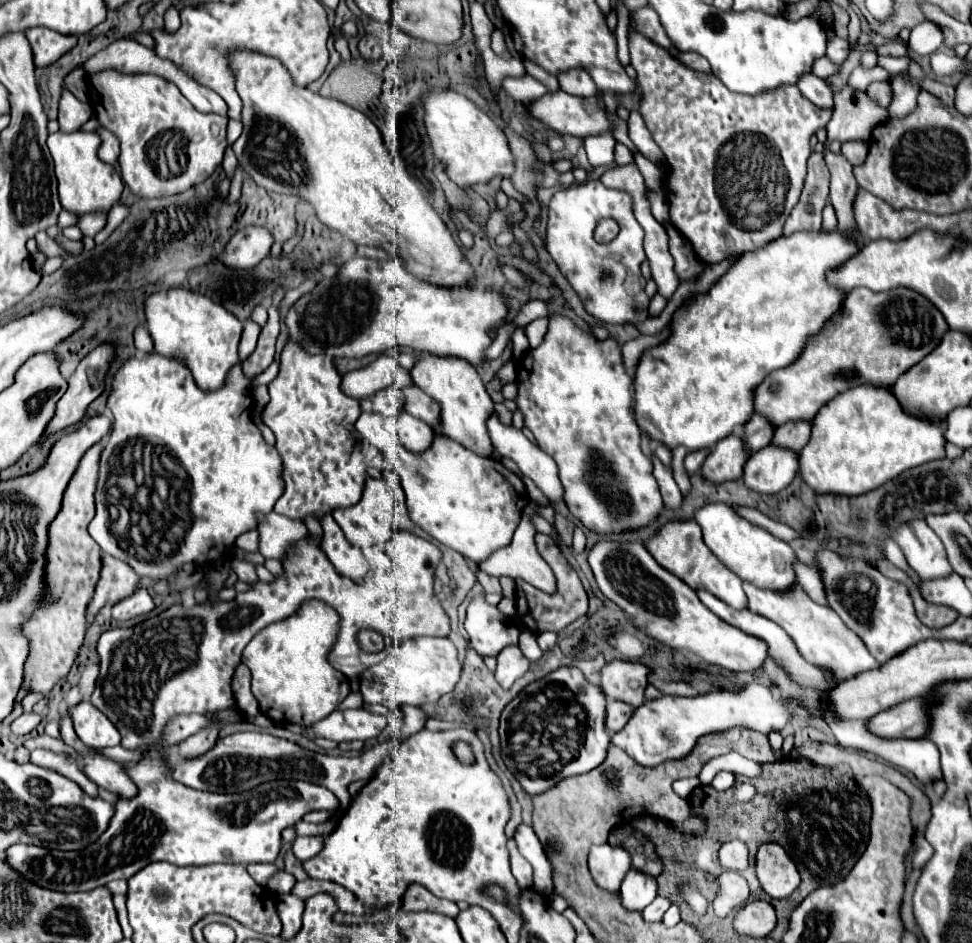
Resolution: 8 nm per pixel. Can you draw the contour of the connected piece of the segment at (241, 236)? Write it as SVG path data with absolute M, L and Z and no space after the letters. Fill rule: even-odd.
M248 225L230 239L222 261L232 269L252 269L270 255L272 243L274 237L266 227Z

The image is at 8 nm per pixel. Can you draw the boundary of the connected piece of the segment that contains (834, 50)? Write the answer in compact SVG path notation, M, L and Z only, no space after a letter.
M834 37L828 41L828 49L826 49L826 57L838 65L842 65L850 55L850 43L846 39Z

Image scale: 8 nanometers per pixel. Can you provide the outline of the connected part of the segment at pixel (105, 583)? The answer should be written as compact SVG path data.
M110 555L102 557L102 575L100 581L96 583L96 591L94 597L88 603L88 625L94 621L94 617L100 613L102 607L106 605L114 605L126 597L132 595L136 583L138 583L138 575L122 561L112 559Z

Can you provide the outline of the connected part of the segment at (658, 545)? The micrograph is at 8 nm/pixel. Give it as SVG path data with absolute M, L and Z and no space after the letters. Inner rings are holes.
M676 519L676 521L666 523L664 527L658 529L656 537L648 539L644 545L650 551L650 555L654 555L654 559L664 569L678 575L692 589L696 589L696 591L706 589L734 609L746 607L746 595L742 591L742 579L738 579L738 575L734 575L728 567L724 567L716 559L716 555L706 547L706 543L702 541L702 531L694 519L684 519L684 521Z

